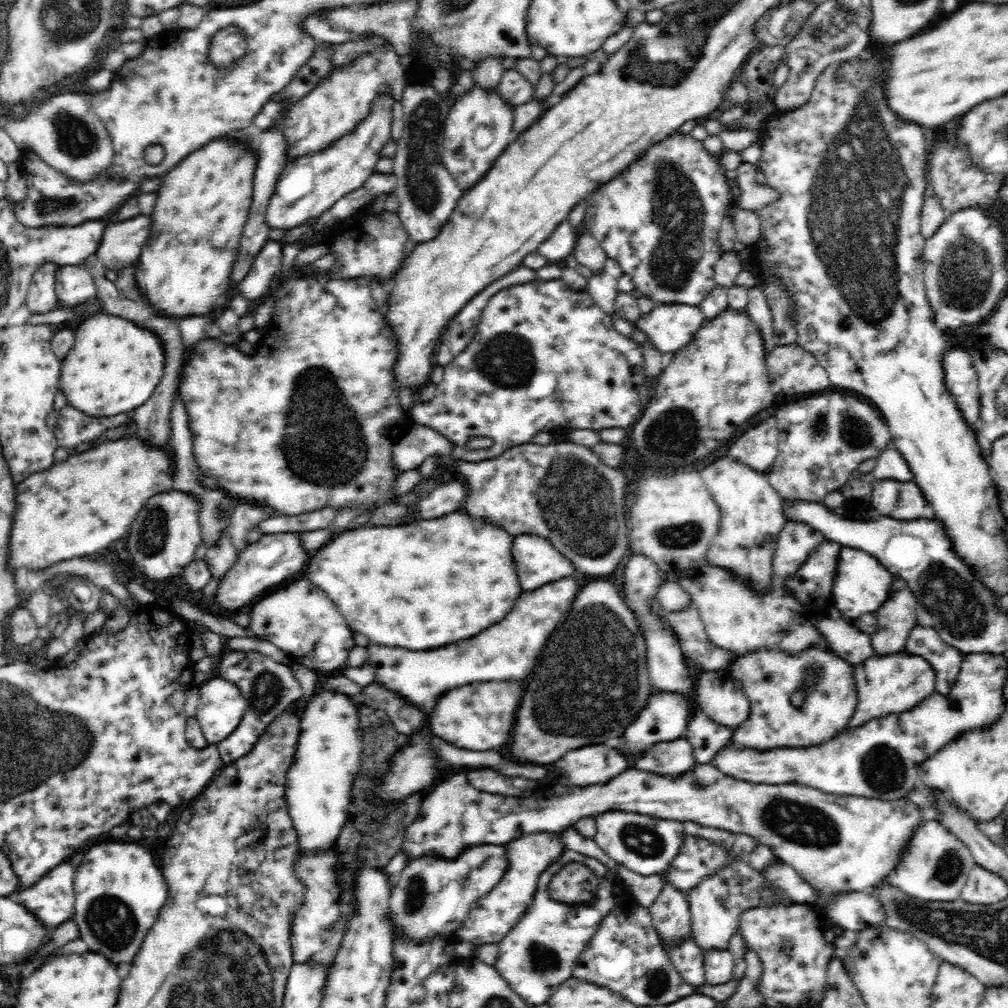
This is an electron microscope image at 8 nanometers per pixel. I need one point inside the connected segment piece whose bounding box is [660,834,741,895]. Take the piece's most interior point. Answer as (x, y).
(698, 858)

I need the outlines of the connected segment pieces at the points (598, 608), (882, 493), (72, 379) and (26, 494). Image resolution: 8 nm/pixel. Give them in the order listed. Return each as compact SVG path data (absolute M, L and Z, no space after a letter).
M592 582L578 592L571 609L548 642L538 666L532 670L530 684L522 695L515 715L513 729L505 746L505 754L501 756L496 750L466 750L456 748L441 738L429 738L429 744L452 764L474 767L494 768L508 777L526 777L539 781L546 774L542 766L536 764L552 764L560 760L566 752L602 744L604 740L622 737L625 728L636 718L640 708L650 694L650 680L644 658L644 639L639 631L634 613L625 605L620 590L616 590L610 582Z
M879 480L874 482L870 506L878 516L914 520L926 516L926 501L914 481Z
M111 314L87 316L75 330L74 346L61 360L59 390L68 405L92 418L132 413L152 396L163 373L165 357L155 334Z
M135 433L131 437L123 436L119 440L102 442L88 452L70 456L62 464L54 464L50 470L32 474L24 482L20 482L20 486L16 485L18 504L8 548L11 569L25 566L29 570L44 570L62 560L109 551L108 548L114 540L129 534L134 519L150 498L175 489L174 476L177 473L177 466L168 445L151 444Z

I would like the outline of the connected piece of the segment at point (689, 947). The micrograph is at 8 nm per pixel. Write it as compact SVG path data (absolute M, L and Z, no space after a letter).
M692 936L687 939L680 947L675 947L669 954L674 969L678 971L678 975L682 977L684 982L698 990L707 984L706 968L704 965L704 953L700 948L694 945Z

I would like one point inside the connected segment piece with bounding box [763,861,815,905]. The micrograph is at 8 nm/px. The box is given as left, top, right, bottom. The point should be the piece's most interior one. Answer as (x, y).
(782, 875)

